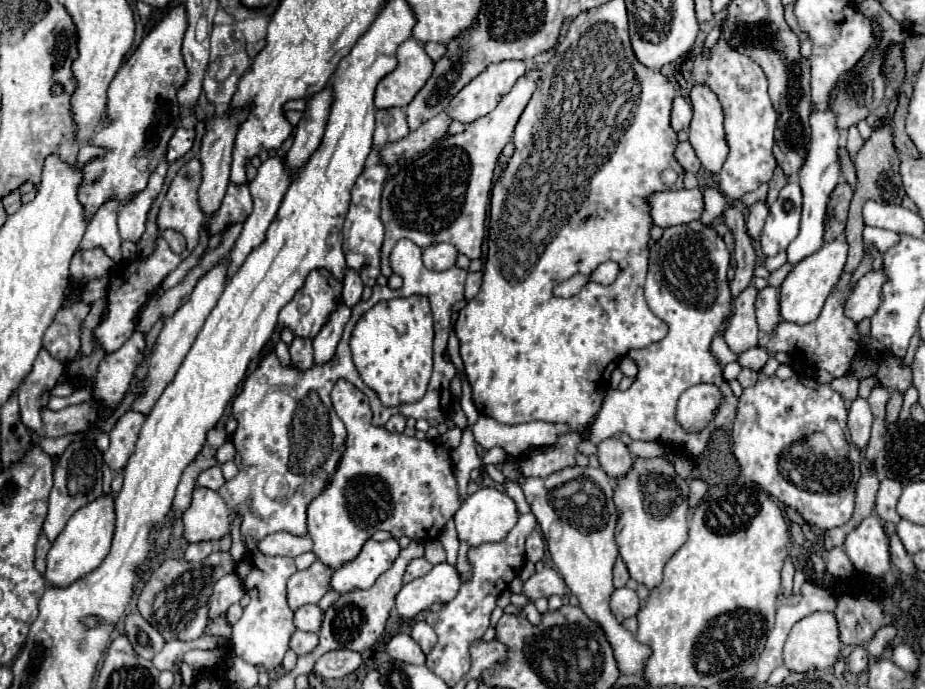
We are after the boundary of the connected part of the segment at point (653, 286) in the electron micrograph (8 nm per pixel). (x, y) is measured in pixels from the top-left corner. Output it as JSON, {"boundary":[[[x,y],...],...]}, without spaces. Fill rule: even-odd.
{"boundary":[[[700,220],[664,230],[662,238],[650,248],[650,268],[644,294],[650,310],[666,322],[668,334],[664,340],[650,344],[648,348],[626,352],[626,356],[636,362],[638,376],[626,392],[606,392],[598,418],[594,418],[594,422],[584,430],[584,440],[600,444],[618,432],[626,432],[632,440],[656,440],[686,446],[682,450],[688,456],[698,458],[706,448],[710,432],[734,422],[738,398],[730,392],[728,382],[722,378],[722,366],[710,350],[714,334],[722,332],[732,316],[732,296],[726,280],[728,262],[730,252],[724,240],[714,232],[714,228],[702,226]],[[702,382],[718,386],[718,390],[722,390],[722,402],[706,428],[700,432],[682,430],[676,422],[676,402],[684,390]]]}

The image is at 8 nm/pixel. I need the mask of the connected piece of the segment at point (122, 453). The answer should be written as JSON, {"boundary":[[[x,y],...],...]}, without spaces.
{"boundary":[[[128,410],[126,414],[120,416],[116,426],[108,434],[110,448],[104,454],[104,462],[112,470],[116,470],[116,472],[124,470],[126,462],[130,460],[130,454],[134,454],[134,446],[136,446],[136,440],[138,440],[144,420],[146,420],[146,414],[136,412],[136,410]]]}

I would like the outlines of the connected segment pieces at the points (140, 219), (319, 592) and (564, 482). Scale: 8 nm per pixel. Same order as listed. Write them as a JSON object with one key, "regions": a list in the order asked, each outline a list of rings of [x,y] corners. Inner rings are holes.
{"regions":[[[[154,172],[148,178],[148,186],[142,192],[134,194],[128,204],[122,204],[122,210],[118,214],[118,228],[120,228],[122,240],[138,242],[138,238],[144,234],[146,214],[152,202],[156,200],[156,196],[160,194],[162,184],[164,184],[164,178],[158,172]]],[[[316,560],[310,568],[298,570],[288,582],[288,604],[292,610],[304,604],[318,604],[318,600],[330,590],[332,570]]],[[[576,464],[546,478],[520,476],[516,482],[522,486],[526,502],[530,504],[532,514],[540,524],[556,570],[562,574],[570,592],[580,600],[580,608],[586,612],[586,616],[596,620],[606,632],[606,638],[614,648],[620,672],[642,672],[644,662],[650,656],[650,648],[636,642],[636,638],[614,618],[610,610],[610,596],[614,592],[612,566],[618,558],[618,548],[614,542],[618,512],[612,502],[612,480],[602,468],[582,468]]]]}

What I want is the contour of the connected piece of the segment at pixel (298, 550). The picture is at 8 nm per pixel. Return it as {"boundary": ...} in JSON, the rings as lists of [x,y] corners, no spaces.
{"boundary":[[[288,532],[270,534],[258,542],[258,550],[266,556],[300,556],[312,550],[312,540],[308,536],[292,536]]]}

